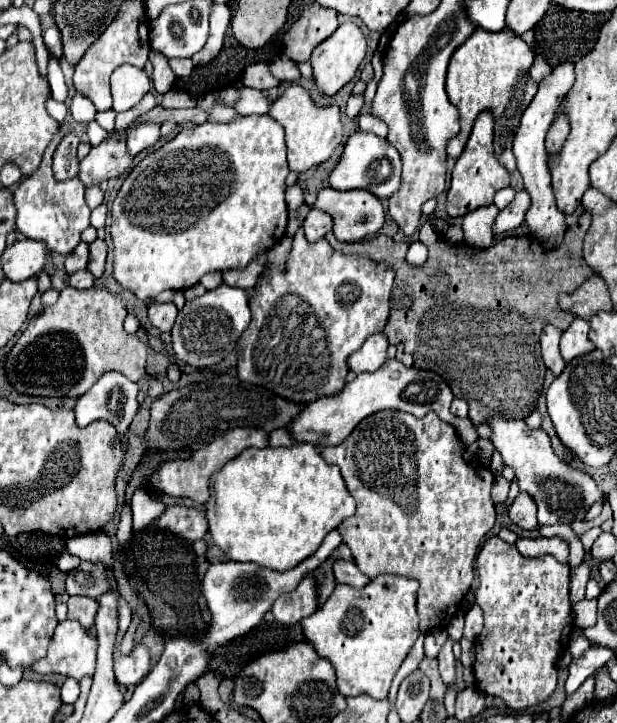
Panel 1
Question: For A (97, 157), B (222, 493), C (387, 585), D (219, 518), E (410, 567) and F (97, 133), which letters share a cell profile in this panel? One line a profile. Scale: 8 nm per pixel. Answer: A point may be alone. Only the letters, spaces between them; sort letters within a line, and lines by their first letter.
A
B D
C
E
F

